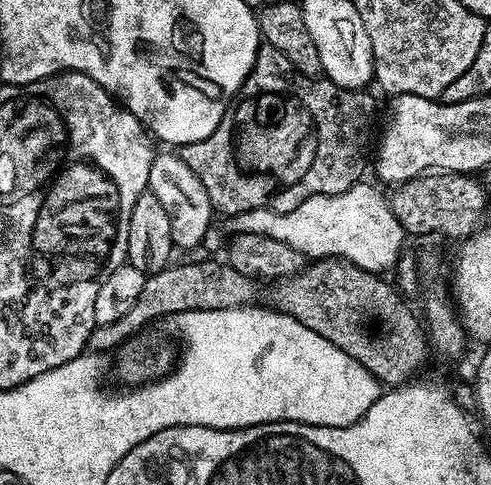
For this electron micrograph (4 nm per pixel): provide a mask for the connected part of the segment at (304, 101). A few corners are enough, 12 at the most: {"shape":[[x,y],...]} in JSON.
{"shape":[[259,47],[177,153],[218,213],[284,214],[369,170],[375,102]]}

